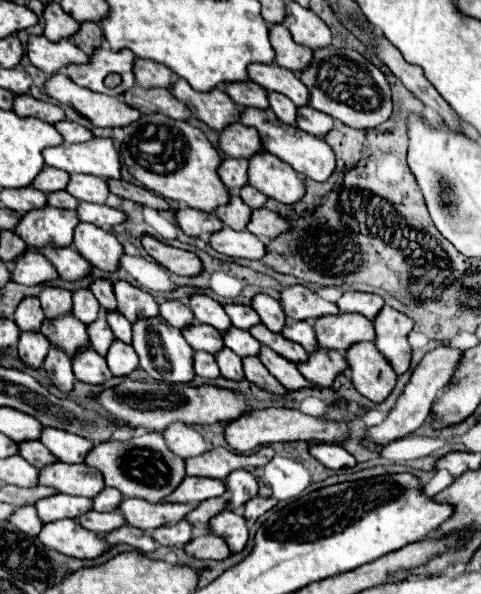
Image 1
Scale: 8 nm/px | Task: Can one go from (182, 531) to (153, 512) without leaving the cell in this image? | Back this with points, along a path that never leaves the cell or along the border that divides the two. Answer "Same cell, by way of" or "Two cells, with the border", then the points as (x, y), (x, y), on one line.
Two cells, with the border (151, 532), (155, 531), (156, 529), (159, 529), (160, 527), (165, 527), (166, 525), (173, 525), (178, 523), (178, 521), (185, 520)

